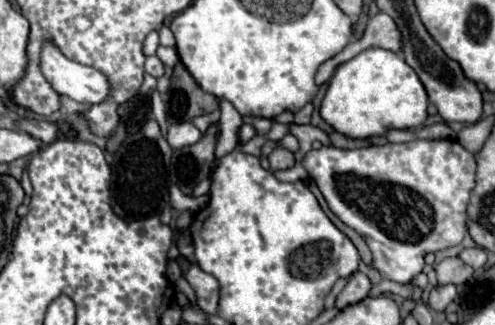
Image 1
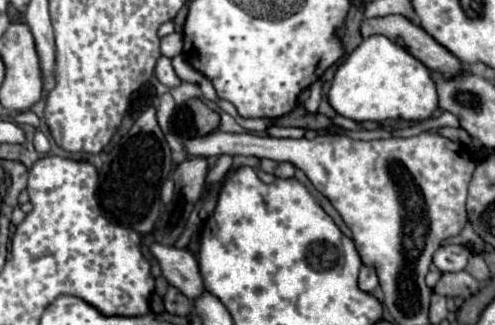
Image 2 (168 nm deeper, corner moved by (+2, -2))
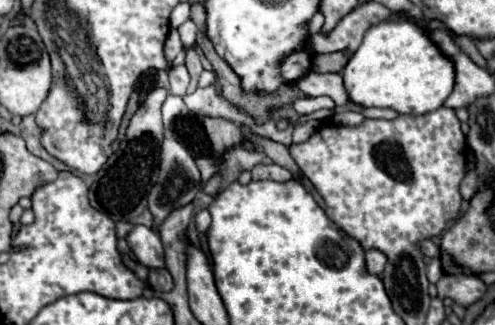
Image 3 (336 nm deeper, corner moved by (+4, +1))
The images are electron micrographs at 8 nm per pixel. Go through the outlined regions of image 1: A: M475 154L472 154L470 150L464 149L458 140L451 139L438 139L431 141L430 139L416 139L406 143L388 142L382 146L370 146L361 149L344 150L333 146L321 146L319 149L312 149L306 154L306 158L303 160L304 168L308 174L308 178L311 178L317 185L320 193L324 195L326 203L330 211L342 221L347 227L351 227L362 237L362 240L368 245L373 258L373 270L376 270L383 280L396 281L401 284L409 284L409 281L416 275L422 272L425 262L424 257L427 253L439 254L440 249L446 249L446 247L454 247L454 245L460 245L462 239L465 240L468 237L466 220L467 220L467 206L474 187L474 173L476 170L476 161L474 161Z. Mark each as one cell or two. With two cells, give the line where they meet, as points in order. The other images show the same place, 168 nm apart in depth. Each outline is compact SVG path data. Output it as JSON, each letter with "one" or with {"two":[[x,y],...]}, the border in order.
{"A":"one"}

